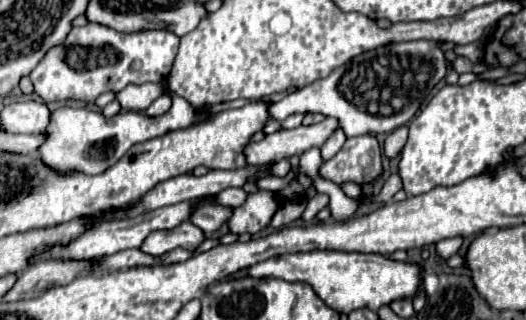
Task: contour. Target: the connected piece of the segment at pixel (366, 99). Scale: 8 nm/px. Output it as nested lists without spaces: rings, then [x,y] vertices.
[[[429,40],[399,42],[375,48],[373,52],[363,52],[349,64],[335,68],[327,78],[321,78],[279,102],[273,102],[269,112],[275,120],[285,120],[295,112],[321,112],[339,120],[341,130],[347,138],[361,134],[393,132],[395,128],[407,124],[421,102],[433,90],[433,86],[445,78],[447,62],[443,50]]]

